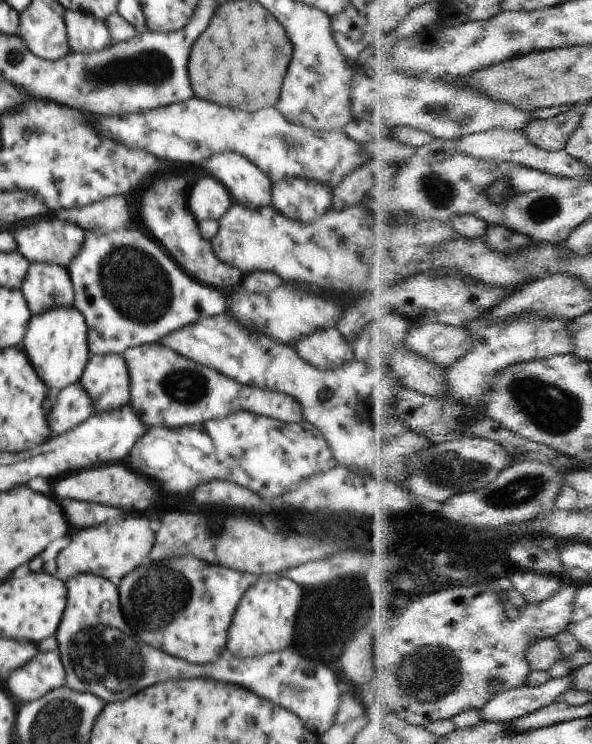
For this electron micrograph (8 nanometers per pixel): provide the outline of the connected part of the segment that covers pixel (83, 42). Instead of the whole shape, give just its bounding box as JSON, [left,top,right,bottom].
[64,10,113,54]

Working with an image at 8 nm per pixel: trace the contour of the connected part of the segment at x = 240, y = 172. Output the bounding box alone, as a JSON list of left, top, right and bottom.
[204,152,272,210]

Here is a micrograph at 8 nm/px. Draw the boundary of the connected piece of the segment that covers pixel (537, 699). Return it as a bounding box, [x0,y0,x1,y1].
[481,671,574,722]

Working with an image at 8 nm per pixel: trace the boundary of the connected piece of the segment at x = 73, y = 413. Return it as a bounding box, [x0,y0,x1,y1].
[46,382,94,436]

